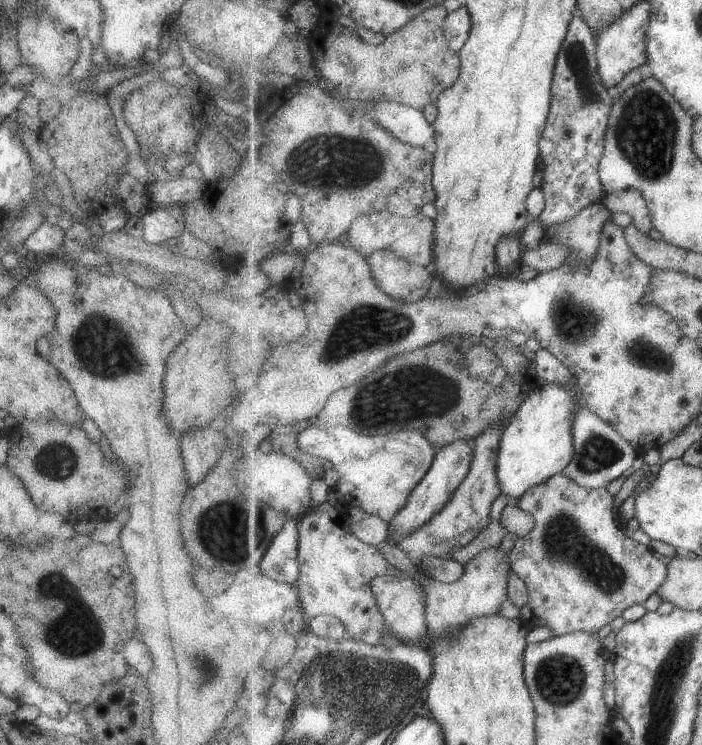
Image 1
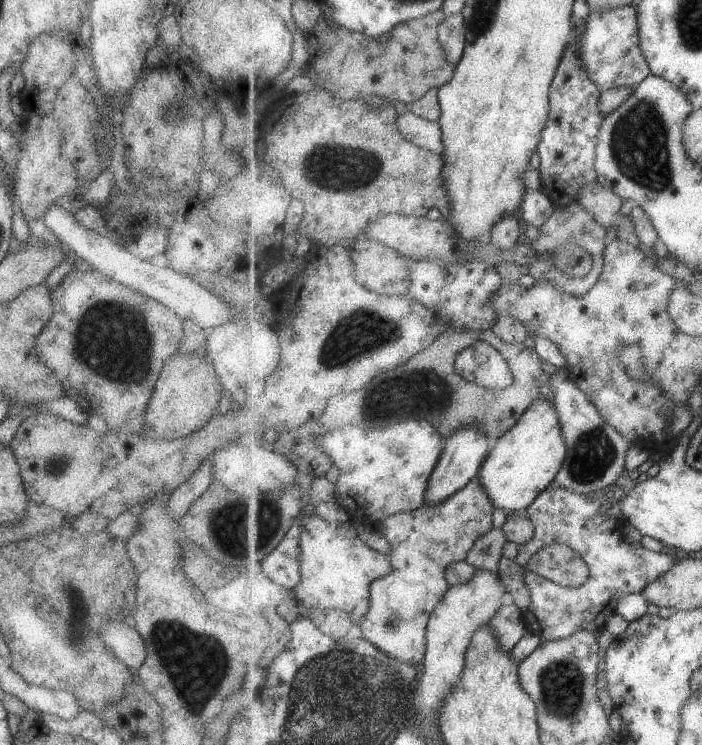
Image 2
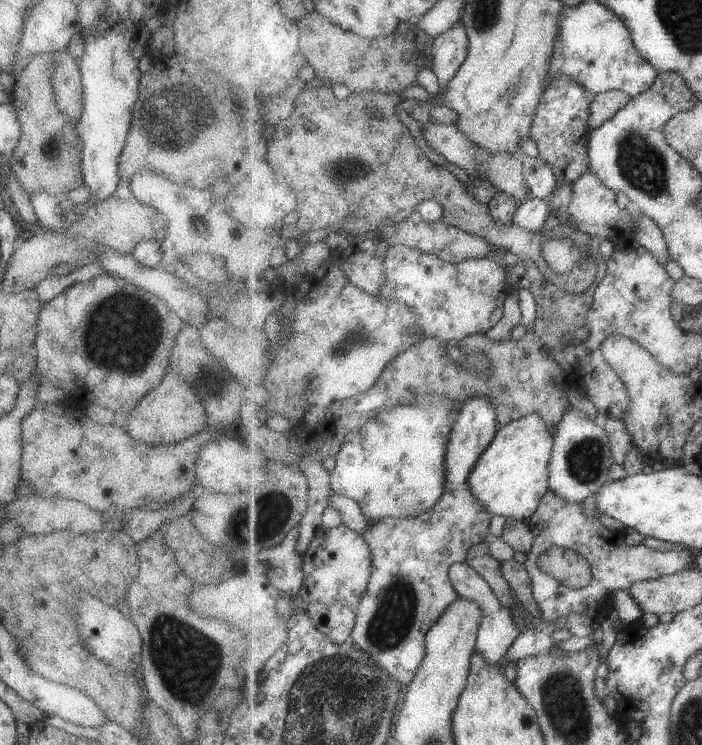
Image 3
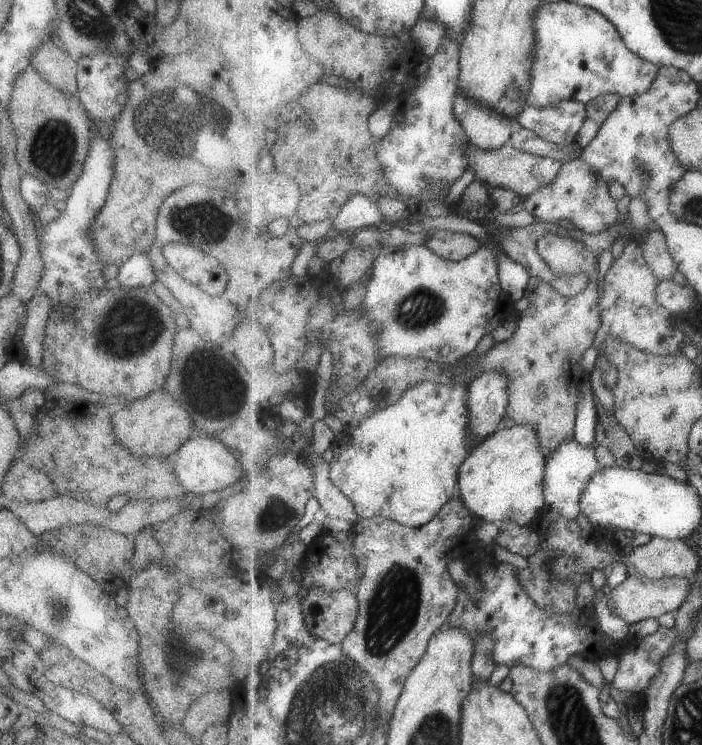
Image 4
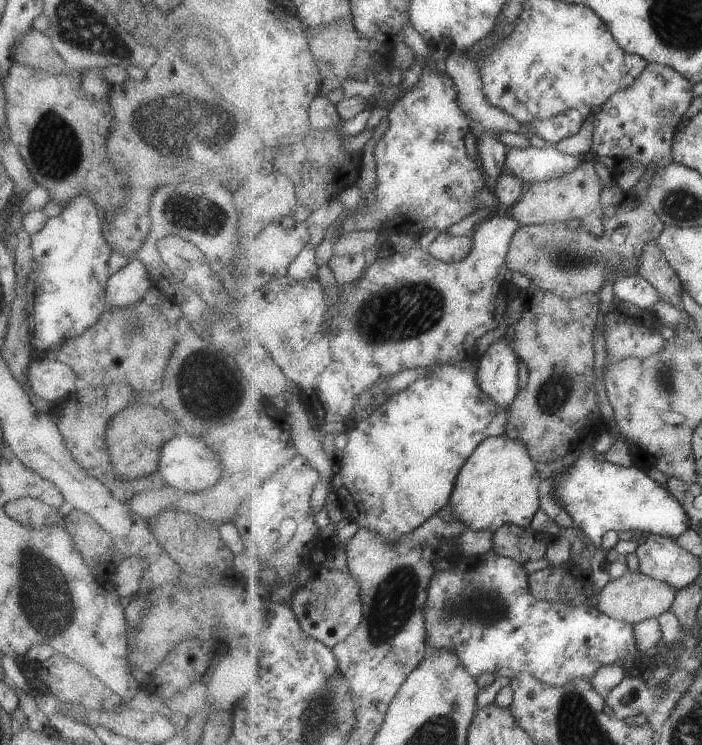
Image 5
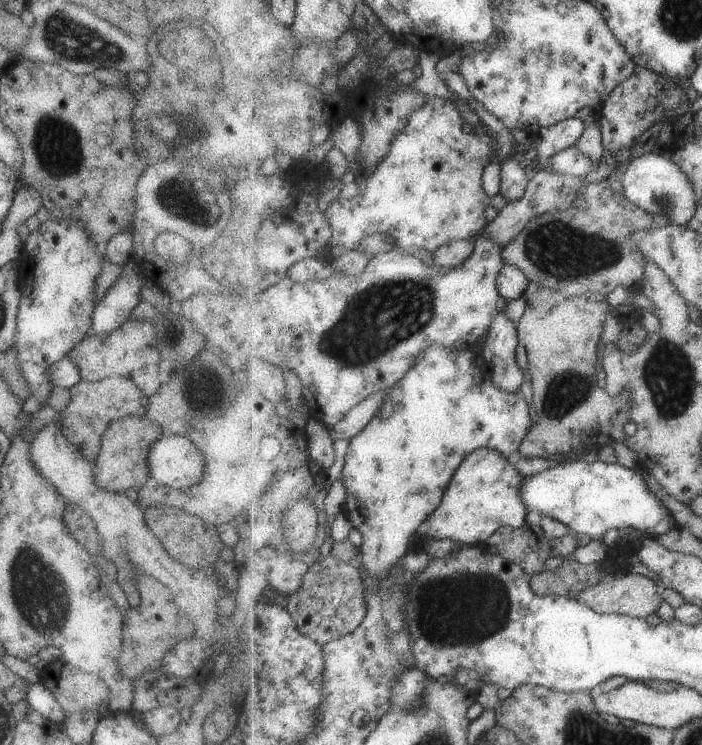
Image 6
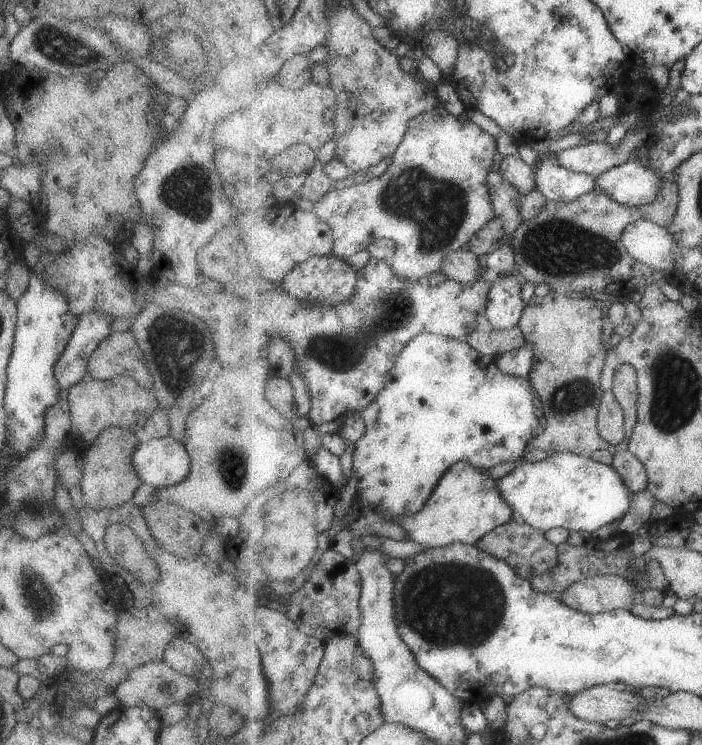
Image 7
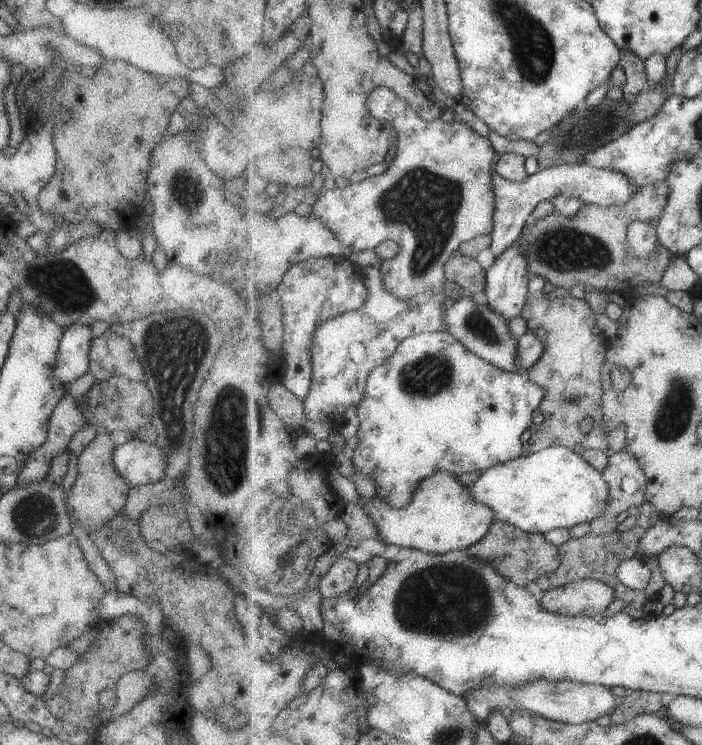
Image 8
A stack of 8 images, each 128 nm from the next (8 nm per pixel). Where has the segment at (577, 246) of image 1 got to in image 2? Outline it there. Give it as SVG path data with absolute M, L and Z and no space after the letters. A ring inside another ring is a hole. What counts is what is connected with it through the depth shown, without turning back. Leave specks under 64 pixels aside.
M579 202L575 204L557 208L553 213L553 216L539 228L539 238L535 242L531 242L533 248L537 252L538 256L542 256L541 259L537 259L534 263L521 264L521 263L505 263L499 262L497 269L502 276L504 284L516 283L524 274L530 274L535 278L535 282L550 280L553 281L563 293L573 293L578 297L586 295L587 291L590 291L597 281L600 279L600 274L603 272L605 264L605 250L606 243L605 236L607 236L608 228L596 221L596 218L588 213L586 208L580 206ZM560 246L562 247L585 246L587 252L593 256L593 265L590 271L580 278L569 277L569 274L559 270L555 263L547 258L549 254L553 253L553 250Z

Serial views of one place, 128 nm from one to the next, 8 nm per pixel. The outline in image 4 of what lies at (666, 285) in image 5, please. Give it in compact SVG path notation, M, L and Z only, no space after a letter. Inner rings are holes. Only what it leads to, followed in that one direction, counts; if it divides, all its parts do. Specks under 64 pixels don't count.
M650 227L646 240L642 242L642 248L647 266L655 272L659 282L671 280L673 274L679 271L678 264L668 248L665 234L657 227Z

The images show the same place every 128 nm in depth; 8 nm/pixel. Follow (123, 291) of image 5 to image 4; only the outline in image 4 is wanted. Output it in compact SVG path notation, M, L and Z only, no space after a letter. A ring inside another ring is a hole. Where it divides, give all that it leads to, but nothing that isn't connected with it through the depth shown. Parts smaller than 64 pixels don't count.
M137 252L133 254L121 267L115 277L115 288L141 288L151 285L156 281L153 266L147 258L147 253Z

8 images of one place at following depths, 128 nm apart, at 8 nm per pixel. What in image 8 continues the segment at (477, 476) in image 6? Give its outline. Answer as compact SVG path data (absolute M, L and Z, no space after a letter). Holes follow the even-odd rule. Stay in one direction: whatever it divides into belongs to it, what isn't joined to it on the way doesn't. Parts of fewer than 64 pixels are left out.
M336 466L331 469L329 480L332 489L347 504L357 502L363 506L363 512L367 512L377 524L379 539L387 545L443 555L457 550L468 550L487 535L491 524L495 521L495 512L489 506L475 502L469 488L453 475L451 472L437 472L429 476L414 489L411 504L403 508L391 507L378 496L372 498L361 496L353 480L345 478L339 470L336 470Z

